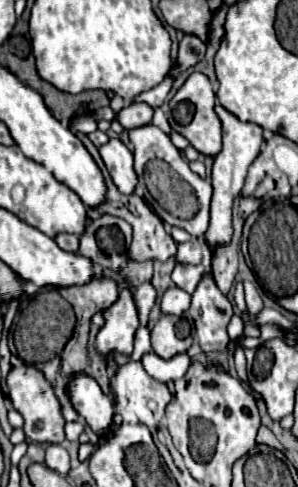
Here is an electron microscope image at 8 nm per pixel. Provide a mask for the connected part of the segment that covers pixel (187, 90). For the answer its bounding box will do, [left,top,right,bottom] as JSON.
[170,72,222,156]

